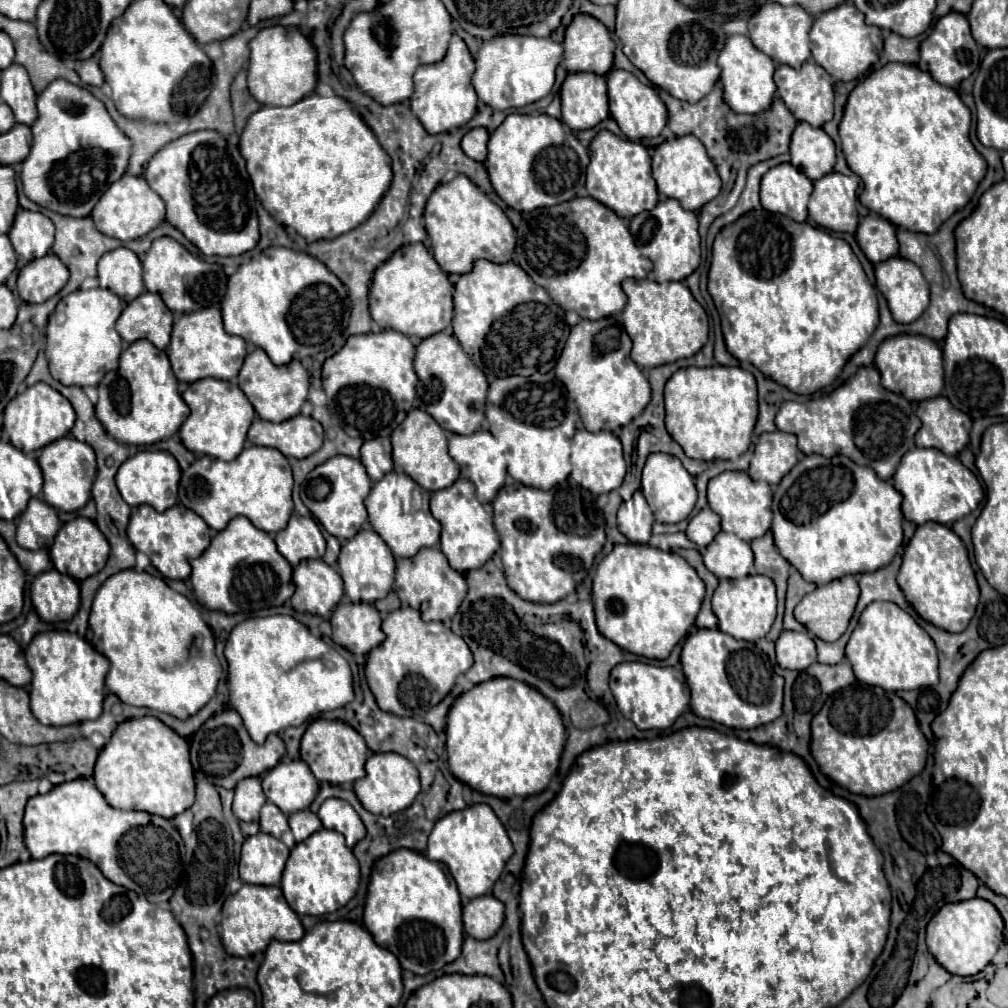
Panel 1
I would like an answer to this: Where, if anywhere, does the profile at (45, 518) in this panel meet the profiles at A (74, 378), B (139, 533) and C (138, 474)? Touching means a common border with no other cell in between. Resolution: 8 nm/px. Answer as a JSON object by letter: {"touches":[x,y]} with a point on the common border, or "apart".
{"A":"apart","B":"apart","C":"apart"}

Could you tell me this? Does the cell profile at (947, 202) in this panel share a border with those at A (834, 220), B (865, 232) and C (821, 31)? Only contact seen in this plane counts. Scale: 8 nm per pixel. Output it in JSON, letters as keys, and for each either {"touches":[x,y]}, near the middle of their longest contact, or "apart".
{"A":{"touches":[859,188]},"B":{"touches":[884,217]},"C":{"touches":[865,74]}}

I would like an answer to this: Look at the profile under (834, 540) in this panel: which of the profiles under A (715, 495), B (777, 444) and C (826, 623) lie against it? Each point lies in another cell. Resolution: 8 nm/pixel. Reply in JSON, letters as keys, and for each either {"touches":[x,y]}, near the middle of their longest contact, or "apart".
{"A":{"touches":[771,509]},"B":{"touches":[788,471]},"C":{"touches":[837,578]}}

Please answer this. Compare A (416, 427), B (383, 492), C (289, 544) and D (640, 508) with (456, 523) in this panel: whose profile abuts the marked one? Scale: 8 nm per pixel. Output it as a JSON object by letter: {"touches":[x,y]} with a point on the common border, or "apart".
{"A":{"touches":[445,487]},"B":{"touches":[437,521]},"C":"apart","D":"apart"}

